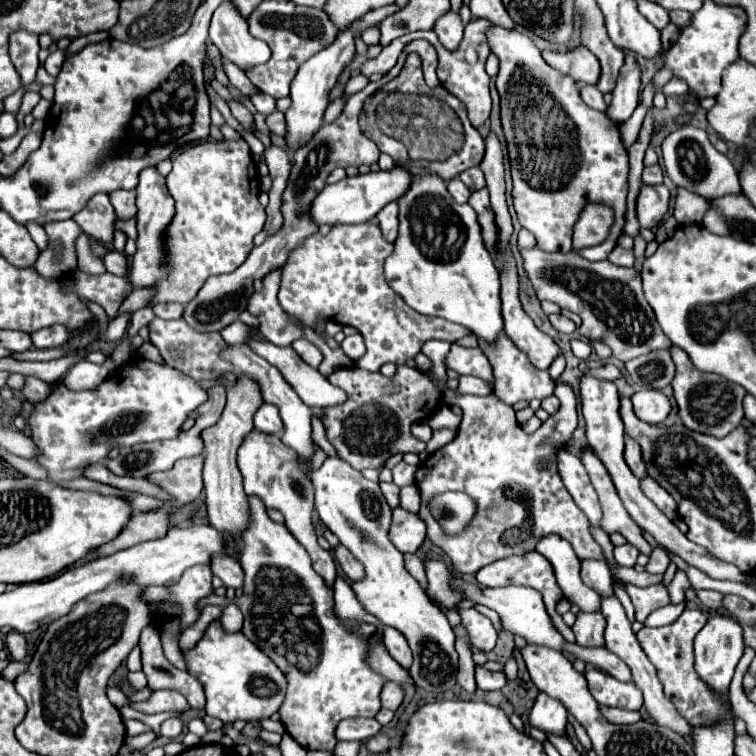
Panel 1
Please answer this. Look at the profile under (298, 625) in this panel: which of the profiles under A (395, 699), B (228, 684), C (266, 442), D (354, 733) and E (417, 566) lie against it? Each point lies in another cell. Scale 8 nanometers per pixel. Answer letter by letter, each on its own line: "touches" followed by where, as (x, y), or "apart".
A: touches (380, 695)
B: touches (272, 661)
C: touches (307, 554)
D: touches (348, 718)
E: apart

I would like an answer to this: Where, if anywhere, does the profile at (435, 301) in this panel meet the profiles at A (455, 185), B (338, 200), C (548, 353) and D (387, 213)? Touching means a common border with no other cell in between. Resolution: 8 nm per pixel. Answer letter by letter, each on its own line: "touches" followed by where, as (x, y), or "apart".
A: touches (453, 197)
B: touches (407, 189)
C: touches (500, 302)
D: touches (398, 222)

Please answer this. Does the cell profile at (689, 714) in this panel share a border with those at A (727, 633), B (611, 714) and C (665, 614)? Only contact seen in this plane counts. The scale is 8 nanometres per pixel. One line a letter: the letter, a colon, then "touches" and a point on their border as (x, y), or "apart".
A: touches (695, 669)
B: apart
C: touches (666, 624)

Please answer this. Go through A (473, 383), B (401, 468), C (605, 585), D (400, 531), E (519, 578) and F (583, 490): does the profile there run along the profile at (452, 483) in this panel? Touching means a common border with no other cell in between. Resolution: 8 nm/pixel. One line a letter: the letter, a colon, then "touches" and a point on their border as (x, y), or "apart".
A: touches (473, 394)
B: touches (415, 474)
C: touches (593, 558)
D: touches (424, 523)
E: touches (504, 558)
F: touches (566, 488)

